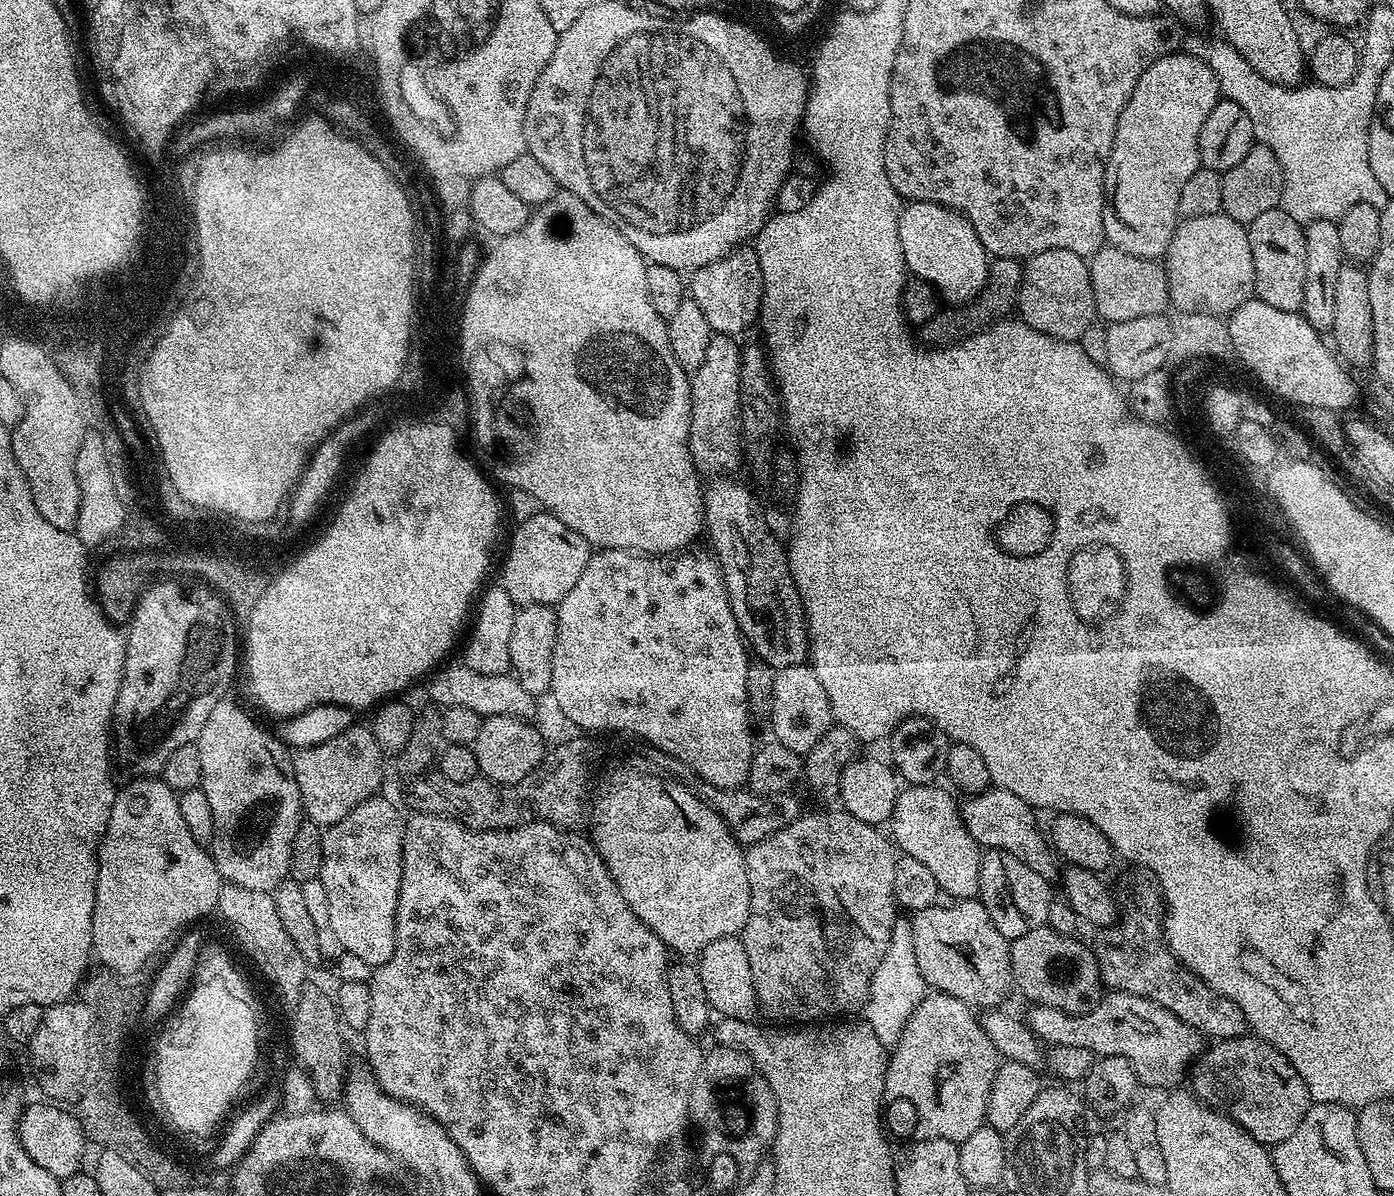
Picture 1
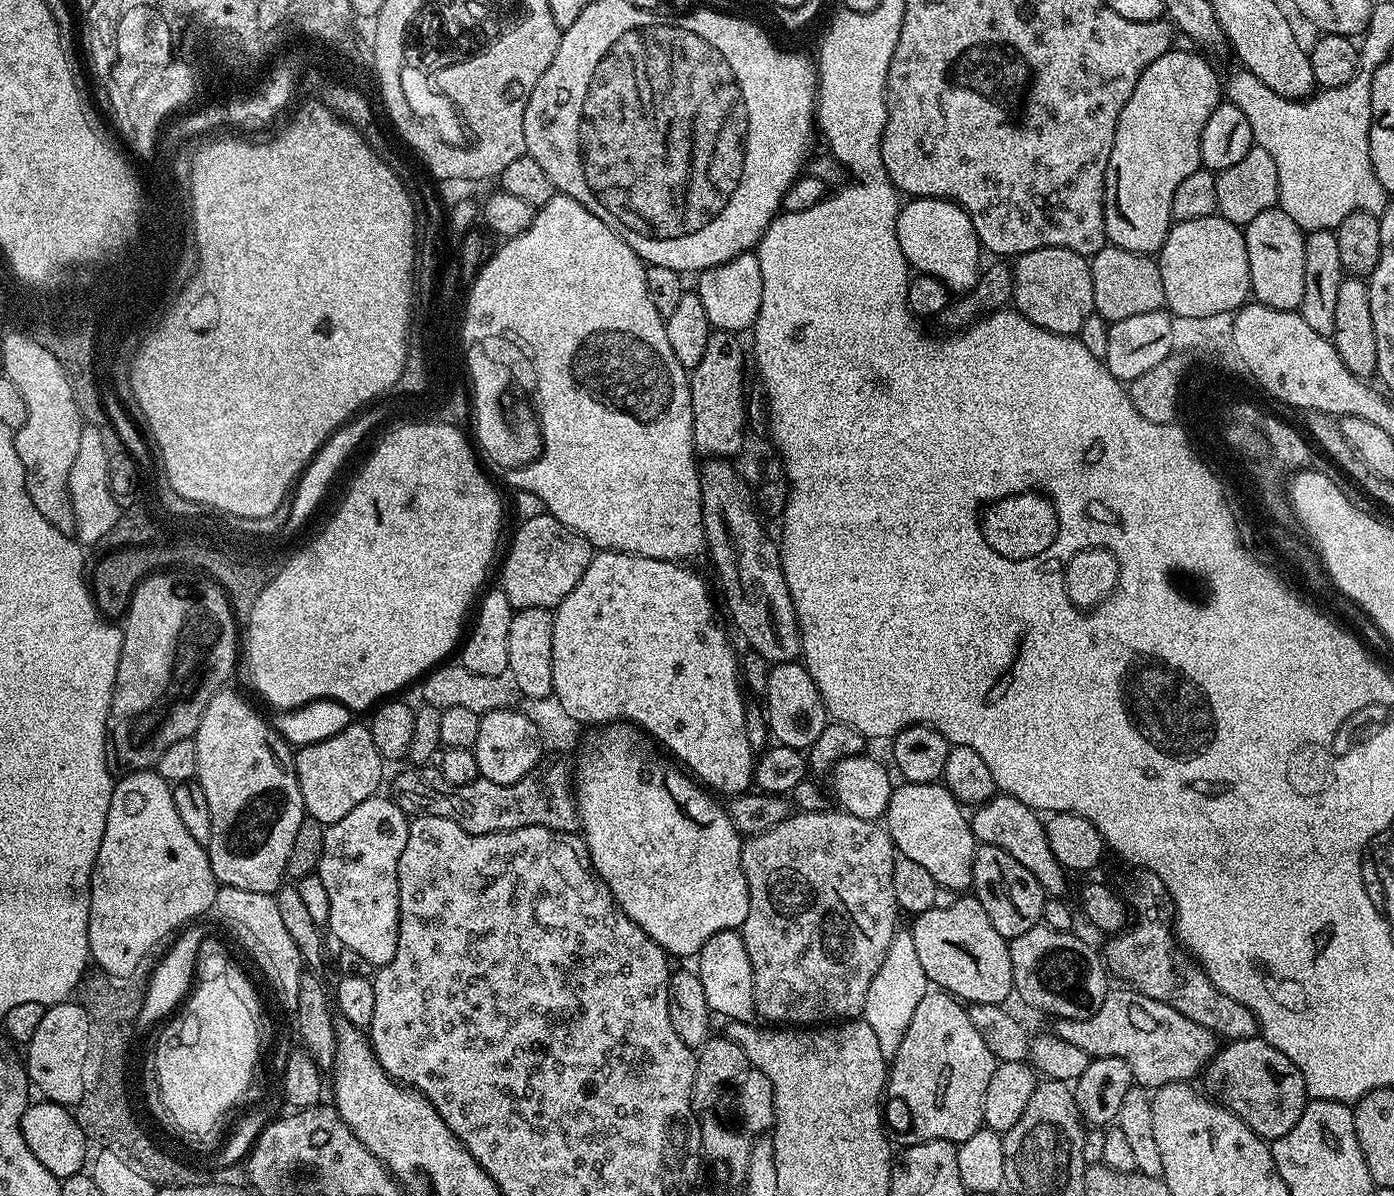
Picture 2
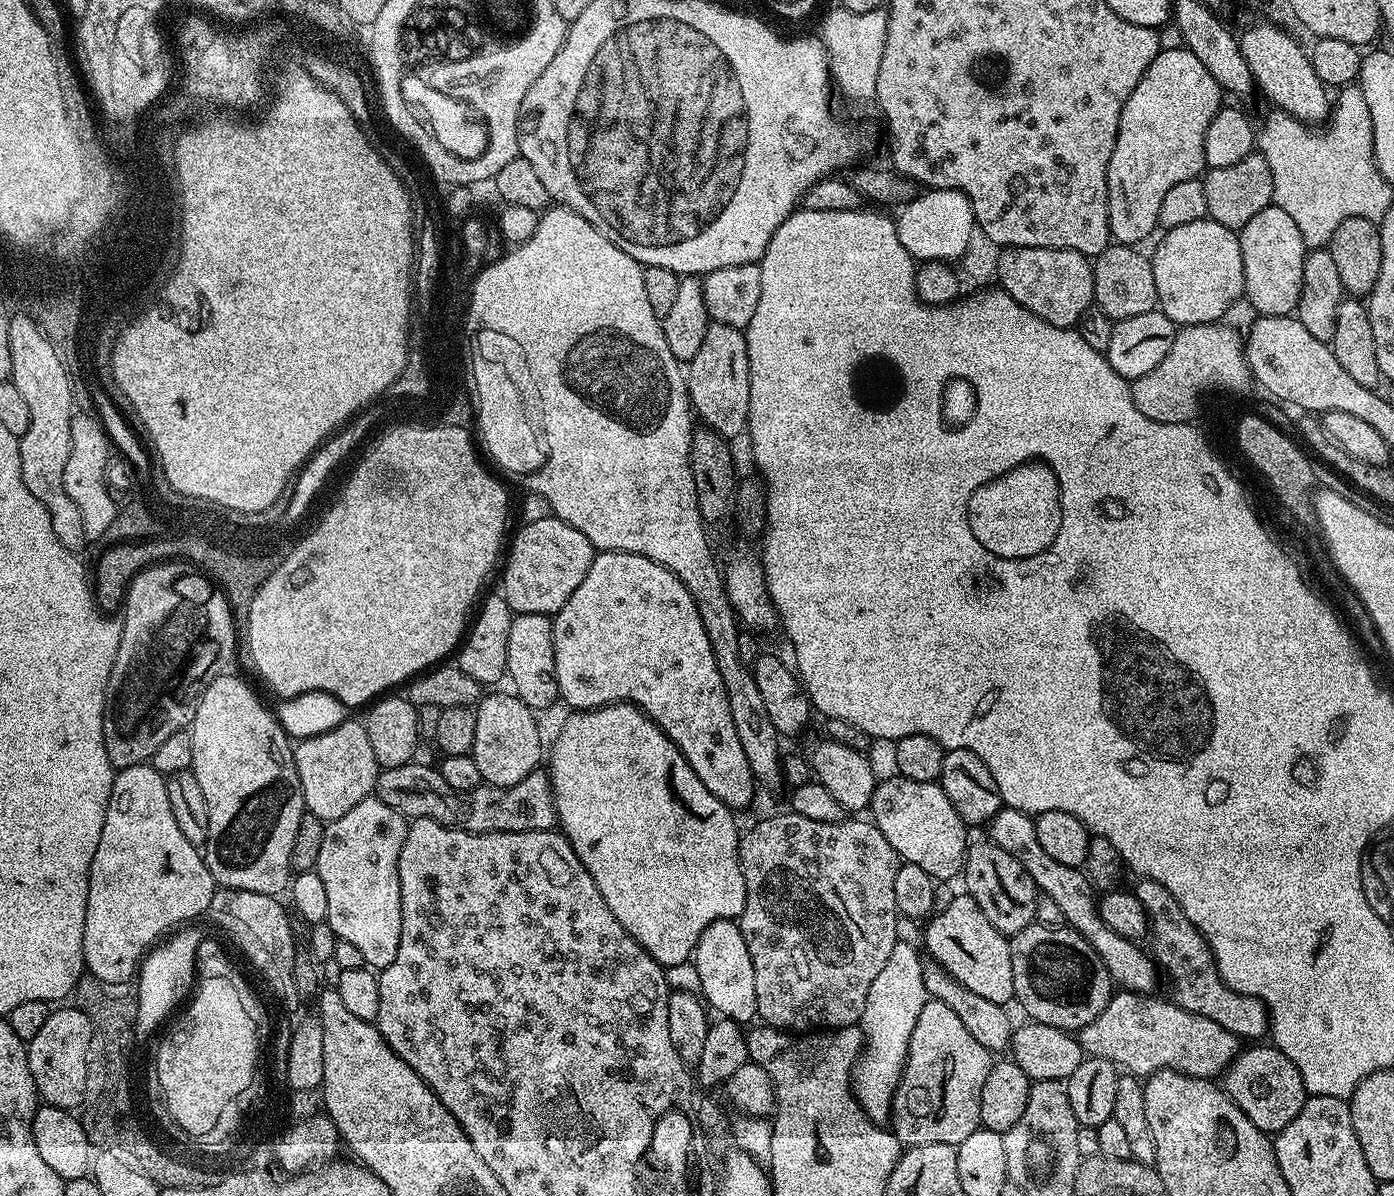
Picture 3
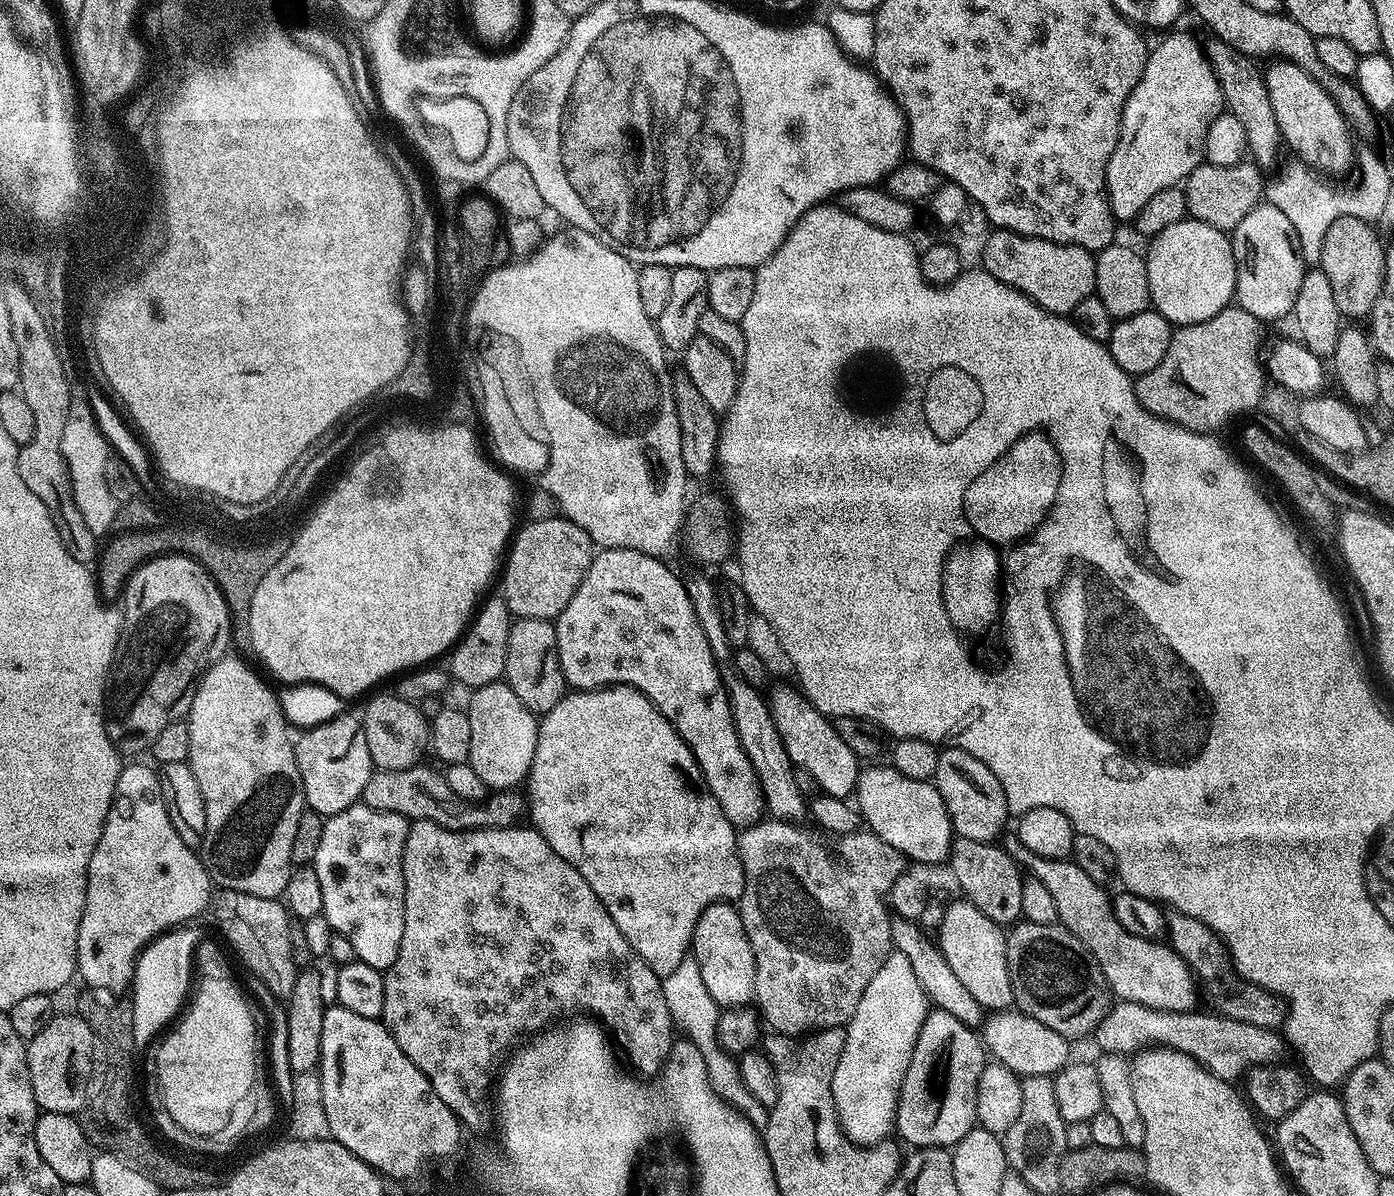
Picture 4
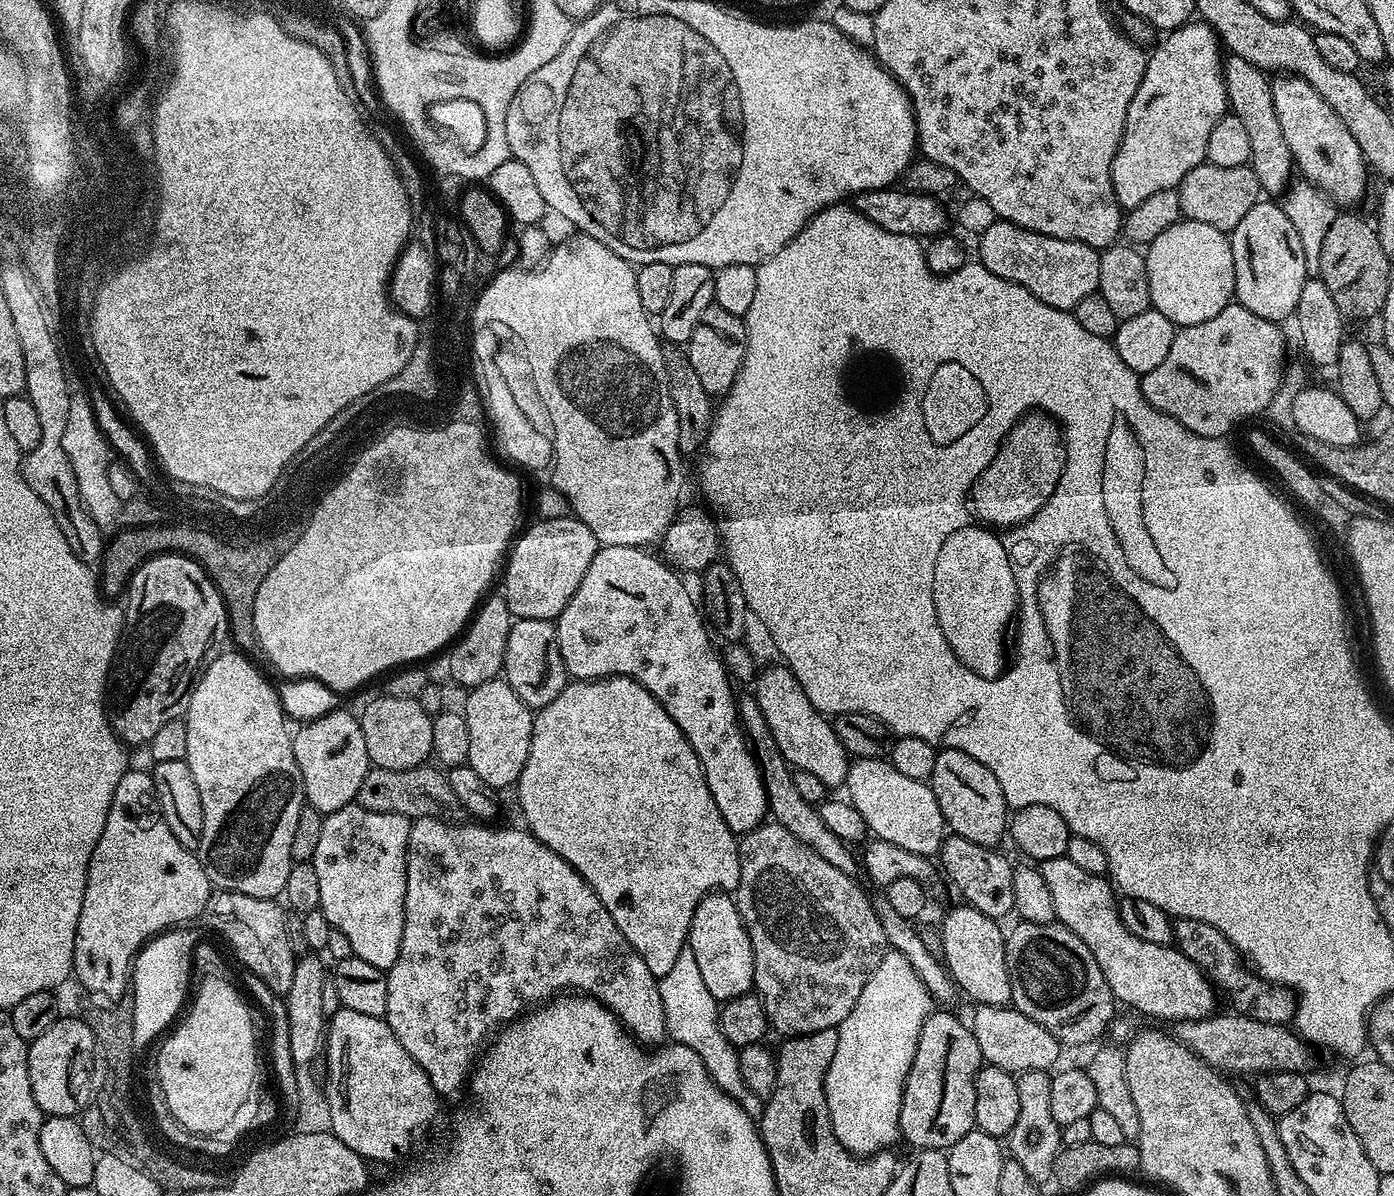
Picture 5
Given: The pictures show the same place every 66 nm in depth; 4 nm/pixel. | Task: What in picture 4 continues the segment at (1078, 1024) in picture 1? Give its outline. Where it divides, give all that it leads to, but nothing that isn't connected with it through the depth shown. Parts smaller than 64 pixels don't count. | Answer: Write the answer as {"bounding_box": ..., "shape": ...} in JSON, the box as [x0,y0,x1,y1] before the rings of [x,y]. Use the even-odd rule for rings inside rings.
{"bounding_box":[1094,1001,1286,1082],"shape":[[[1130,1001],[1116,1002],[1096,1027],[1094,1041],[1101,1053],[1126,1057],[1151,1048],[1172,1048],[1194,1058],[1210,1074],[1229,1082],[1239,1081],[1257,1064],[1281,1063],[1283,1056],[1280,1055],[1286,1052],[1286,1041],[1279,1031],[1225,1020],[1223,1016],[1200,1011],[1163,1012]]]}

